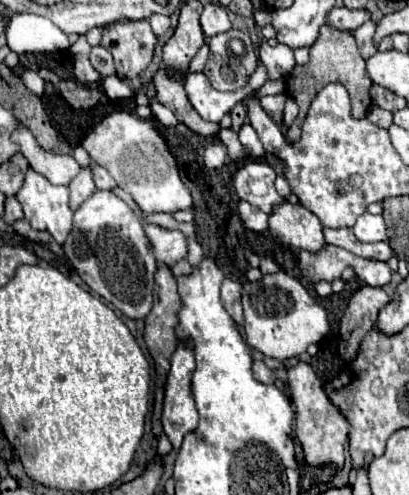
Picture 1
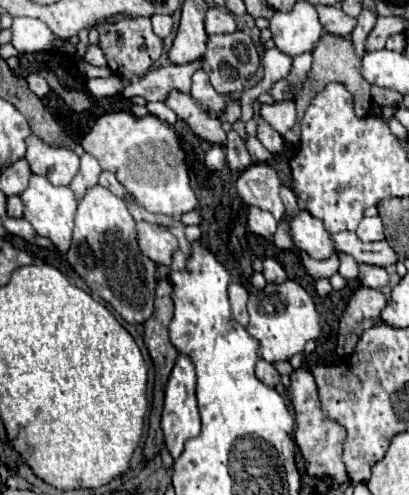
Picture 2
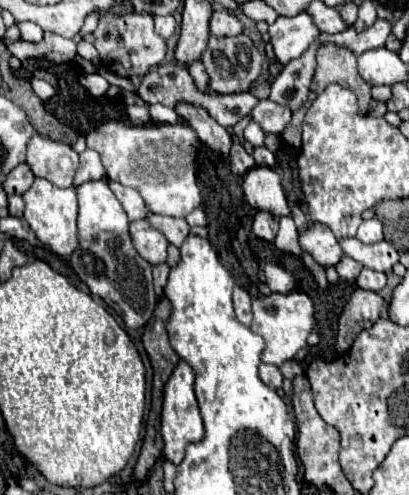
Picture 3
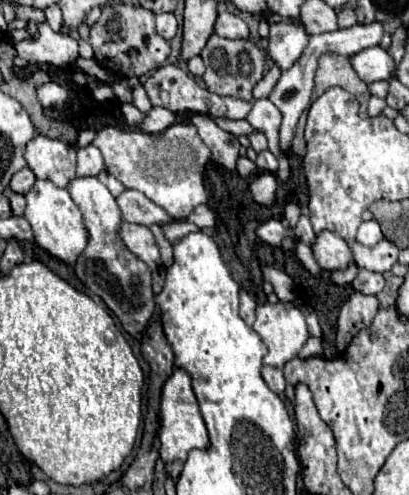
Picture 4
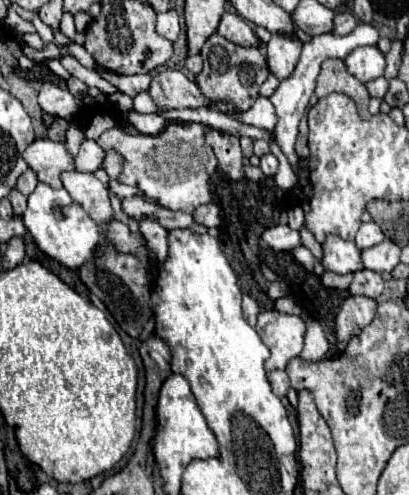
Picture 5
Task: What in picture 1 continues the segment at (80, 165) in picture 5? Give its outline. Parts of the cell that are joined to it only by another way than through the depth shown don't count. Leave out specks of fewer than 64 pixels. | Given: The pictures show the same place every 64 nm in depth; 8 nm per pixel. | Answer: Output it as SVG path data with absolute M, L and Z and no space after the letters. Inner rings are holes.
M82 166L80 174L70 182L70 206L76 210L94 190L94 180L92 180L92 166Z

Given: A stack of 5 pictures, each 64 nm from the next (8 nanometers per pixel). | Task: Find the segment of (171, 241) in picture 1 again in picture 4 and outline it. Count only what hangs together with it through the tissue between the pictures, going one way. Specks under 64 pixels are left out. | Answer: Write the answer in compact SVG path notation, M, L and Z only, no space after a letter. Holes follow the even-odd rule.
M122 222L120 224L120 238L124 240L126 248L132 250L142 262L146 262L152 270L160 266L160 252L154 244L154 238L146 226Z

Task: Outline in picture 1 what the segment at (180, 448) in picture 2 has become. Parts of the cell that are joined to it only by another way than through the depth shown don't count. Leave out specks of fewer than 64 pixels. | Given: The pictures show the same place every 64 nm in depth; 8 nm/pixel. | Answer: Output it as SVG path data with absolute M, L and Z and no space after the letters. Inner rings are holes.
M178 346L170 364L172 368L166 382L162 426L174 450L180 450L182 438L188 432L194 432L198 424L198 412L192 396L192 374L196 368L192 350Z

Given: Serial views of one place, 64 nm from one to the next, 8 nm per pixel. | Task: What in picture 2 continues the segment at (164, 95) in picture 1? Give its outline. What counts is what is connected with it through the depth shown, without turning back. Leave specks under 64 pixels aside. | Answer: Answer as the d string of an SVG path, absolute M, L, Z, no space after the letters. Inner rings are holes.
M172 92L166 98L166 104L178 114L180 120L192 128L198 138L210 144L226 146L226 132L222 128L222 122L218 118L212 120L212 116L208 116L208 112L204 112L204 108L200 108L200 104L196 104L188 94Z

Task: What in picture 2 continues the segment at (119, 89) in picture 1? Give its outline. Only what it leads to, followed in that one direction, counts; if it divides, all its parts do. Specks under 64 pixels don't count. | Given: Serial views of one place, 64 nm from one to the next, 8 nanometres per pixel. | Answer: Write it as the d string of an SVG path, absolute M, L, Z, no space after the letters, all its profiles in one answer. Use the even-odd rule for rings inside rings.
M110 76L110 78L90 78L86 82L88 92L94 98L104 98L104 96L114 96L122 90L122 80L118 76Z

